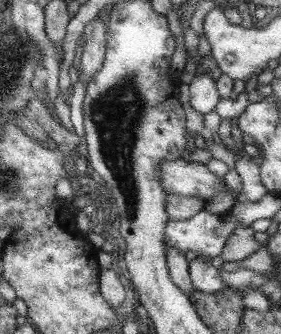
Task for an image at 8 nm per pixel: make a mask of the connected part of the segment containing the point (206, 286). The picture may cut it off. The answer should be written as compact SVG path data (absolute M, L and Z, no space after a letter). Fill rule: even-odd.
M189 256L189 282L196 291L213 295L223 289L223 281L218 273L216 262L209 259Z

